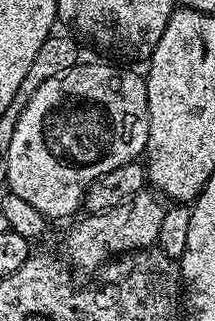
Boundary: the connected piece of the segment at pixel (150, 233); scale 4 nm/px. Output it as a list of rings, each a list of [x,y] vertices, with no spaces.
[[[145,189],[139,191],[130,201],[106,213],[84,217],[64,243],[68,250],[67,262],[80,271],[99,272],[109,261],[129,251],[140,251],[143,247],[153,246],[158,240],[158,229],[162,229],[162,217],[166,210],[165,204],[160,202],[162,199],[159,194]]]

